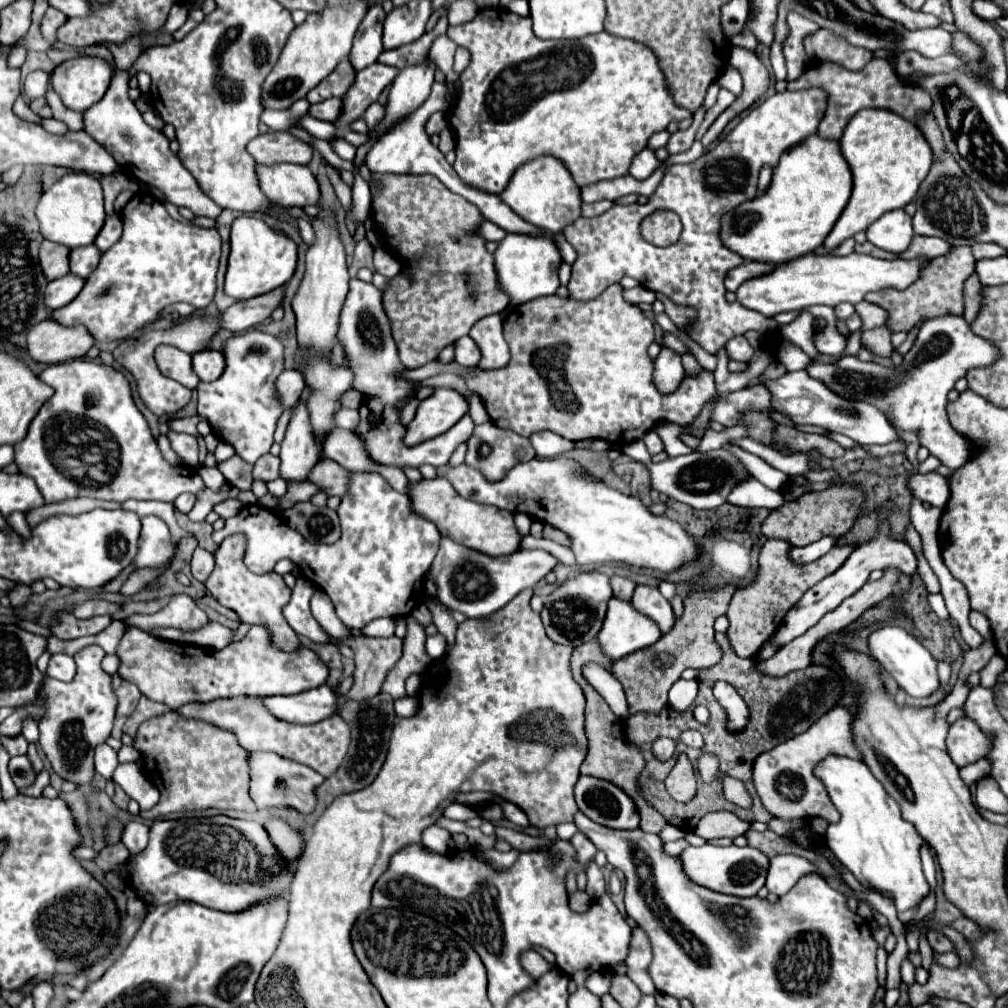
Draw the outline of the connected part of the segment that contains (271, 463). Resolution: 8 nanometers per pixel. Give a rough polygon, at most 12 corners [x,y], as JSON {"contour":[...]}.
{"contour":[[259,457],[253,477],[261,481],[279,477],[279,457]]}

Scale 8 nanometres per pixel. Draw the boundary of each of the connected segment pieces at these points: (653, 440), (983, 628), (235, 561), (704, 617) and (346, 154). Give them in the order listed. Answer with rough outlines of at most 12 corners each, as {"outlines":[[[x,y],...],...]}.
{"outlines":[[[655,431],[643,437],[651,455],[663,451],[663,441]],[[971,611],[971,627],[983,639],[991,639],[989,621]],[[245,535],[229,536],[205,581],[211,595],[263,625],[281,651],[301,647],[283,617],[291,589],[277,573],[255,575]],[[735,585],[691,591],[669,633],[613,663],[631,715],[659,713],[687,667],[719,663]],[[337,137],[331,145],[341,159],[353,161],[355,147]]]}

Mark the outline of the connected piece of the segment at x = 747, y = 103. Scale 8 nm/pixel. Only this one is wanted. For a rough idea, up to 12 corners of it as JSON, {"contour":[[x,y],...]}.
{"contour":[[734,46],[729,65],[743,91],[703,135],[705,149],[725,125],[749,109],[769,87],[769,72],[751,51]]}

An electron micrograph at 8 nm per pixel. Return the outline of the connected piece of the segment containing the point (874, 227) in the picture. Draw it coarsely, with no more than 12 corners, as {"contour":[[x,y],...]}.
{"contour":[[903,209],[885,213],[867,227],[879,249],[901,253],[913,239]]}

